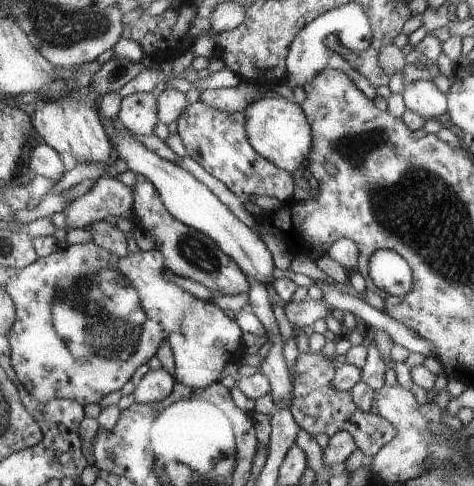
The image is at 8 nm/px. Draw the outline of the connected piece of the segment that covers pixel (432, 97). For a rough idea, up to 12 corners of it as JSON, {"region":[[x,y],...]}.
{"region":[[433,81],[405,86],[407,109],[428,120],[448,113],[450,105]]}

